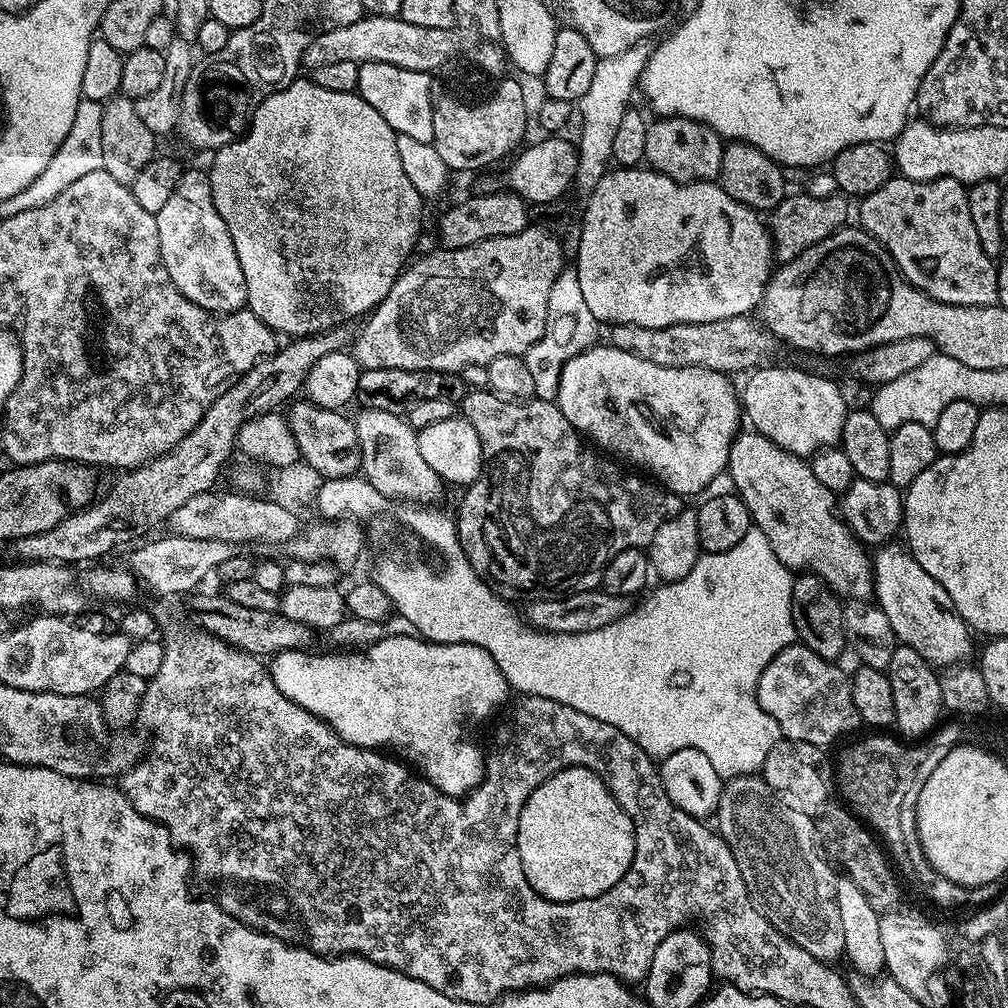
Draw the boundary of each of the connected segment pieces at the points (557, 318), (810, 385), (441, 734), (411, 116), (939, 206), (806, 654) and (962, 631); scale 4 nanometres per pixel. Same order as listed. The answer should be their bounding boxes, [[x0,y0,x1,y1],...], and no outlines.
[[523,266,602,401],[742,366,850,458],[270,635,510,796],[356,62,434,143],[859,178,997,306],[756,642,861,749],[871,542,974,670]]

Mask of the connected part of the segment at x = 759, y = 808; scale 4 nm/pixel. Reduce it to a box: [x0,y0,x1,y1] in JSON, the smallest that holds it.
[714,774,844,962]

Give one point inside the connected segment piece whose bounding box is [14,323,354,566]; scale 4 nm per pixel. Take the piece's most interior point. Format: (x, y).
(141, 498)

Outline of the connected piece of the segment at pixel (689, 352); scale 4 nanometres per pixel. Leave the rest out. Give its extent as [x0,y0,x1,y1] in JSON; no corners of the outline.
[611,316,778,374]

